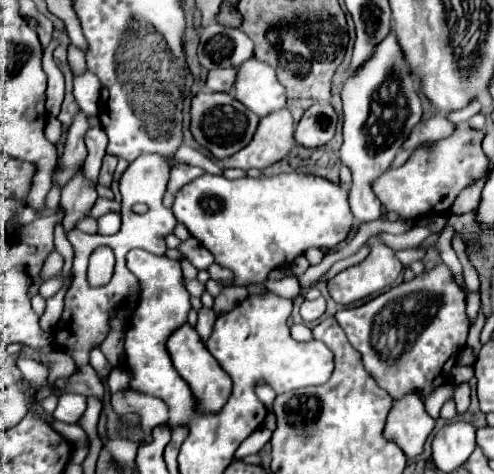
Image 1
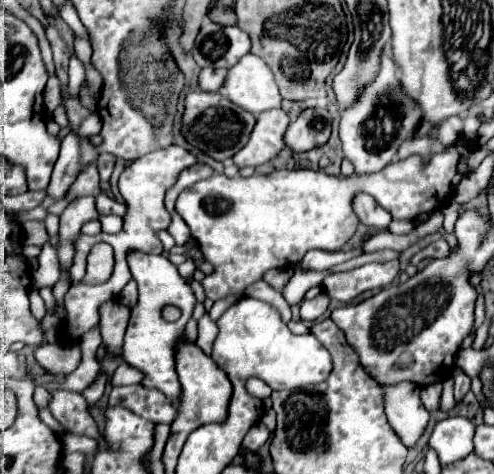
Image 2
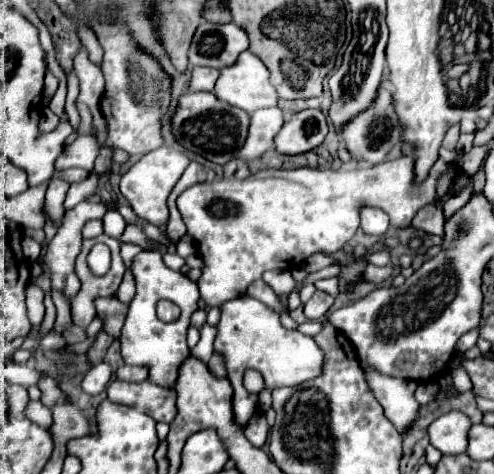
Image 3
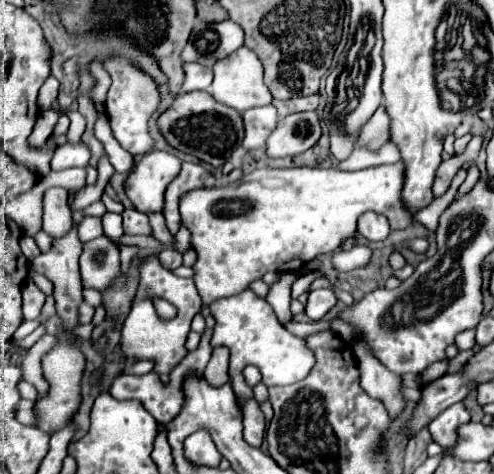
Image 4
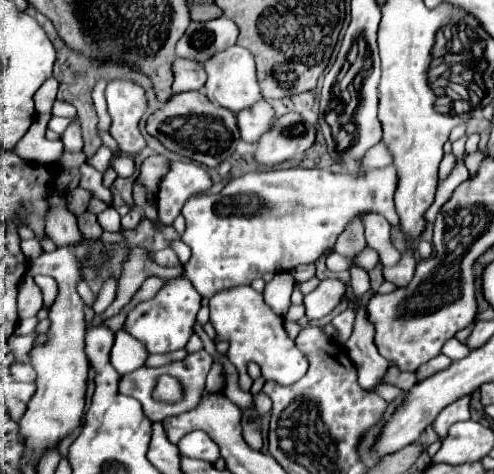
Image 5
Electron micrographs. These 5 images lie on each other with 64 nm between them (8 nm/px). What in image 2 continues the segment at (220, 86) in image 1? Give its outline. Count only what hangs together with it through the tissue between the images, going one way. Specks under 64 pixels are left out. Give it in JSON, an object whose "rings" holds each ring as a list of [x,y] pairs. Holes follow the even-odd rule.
{"rings":[[[204,68],[200,72],[200,82],[198,82],[200,90],[216,92],[224,84],[226,74],[228,74],[228,70],[224,70],[224,68]]]}

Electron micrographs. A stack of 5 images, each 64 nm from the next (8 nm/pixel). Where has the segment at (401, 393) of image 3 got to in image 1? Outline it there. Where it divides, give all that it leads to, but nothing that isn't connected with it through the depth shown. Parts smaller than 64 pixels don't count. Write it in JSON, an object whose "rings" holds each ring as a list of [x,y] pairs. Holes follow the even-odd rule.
{"rings":[[[408,394],[396,404],[388,414],[388,422],[384,428],[384,438],[392,440],[394,444],[404,450],[406,458],[418,458],[424,452],[426,438],[434,430],[436,422],[424,410],[424,404],[418,396]]]}

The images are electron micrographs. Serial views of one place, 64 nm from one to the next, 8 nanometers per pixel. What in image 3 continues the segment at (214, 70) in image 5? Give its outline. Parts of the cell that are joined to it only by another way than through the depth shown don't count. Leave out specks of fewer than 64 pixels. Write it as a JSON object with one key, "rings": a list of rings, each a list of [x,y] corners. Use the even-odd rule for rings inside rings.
{"rings":[[[250,50],[242,52],[234,66],[220,70],[214,94],[248,114],[278,104],[268,68]]]}

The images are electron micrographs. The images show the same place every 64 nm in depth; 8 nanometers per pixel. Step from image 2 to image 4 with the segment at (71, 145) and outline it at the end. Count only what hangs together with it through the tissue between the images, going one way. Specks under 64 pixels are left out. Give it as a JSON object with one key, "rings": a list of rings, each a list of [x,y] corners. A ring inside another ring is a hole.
{"rings":[[[50,188],[44,194],[44,226],[52,238],[64,236],[72,226],[72,210],[68,208],[68,190],[66,188]]]}

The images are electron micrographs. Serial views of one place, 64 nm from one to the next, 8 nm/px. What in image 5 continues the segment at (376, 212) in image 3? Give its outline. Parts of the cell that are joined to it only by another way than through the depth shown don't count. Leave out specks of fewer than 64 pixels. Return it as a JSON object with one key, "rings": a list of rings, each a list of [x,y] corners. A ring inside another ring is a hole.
{"rings":[[[364,214],[362,218],[364,234],[368,238],[370,248],[374,248],[384,266],[396,266],[400,260],[400,252],[390,242],[390,224],[380,214]]]}

